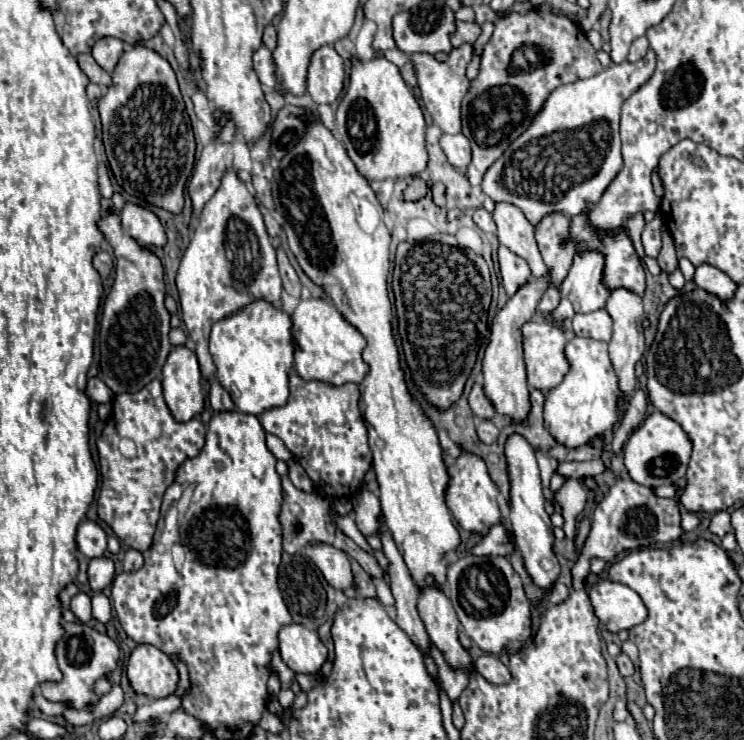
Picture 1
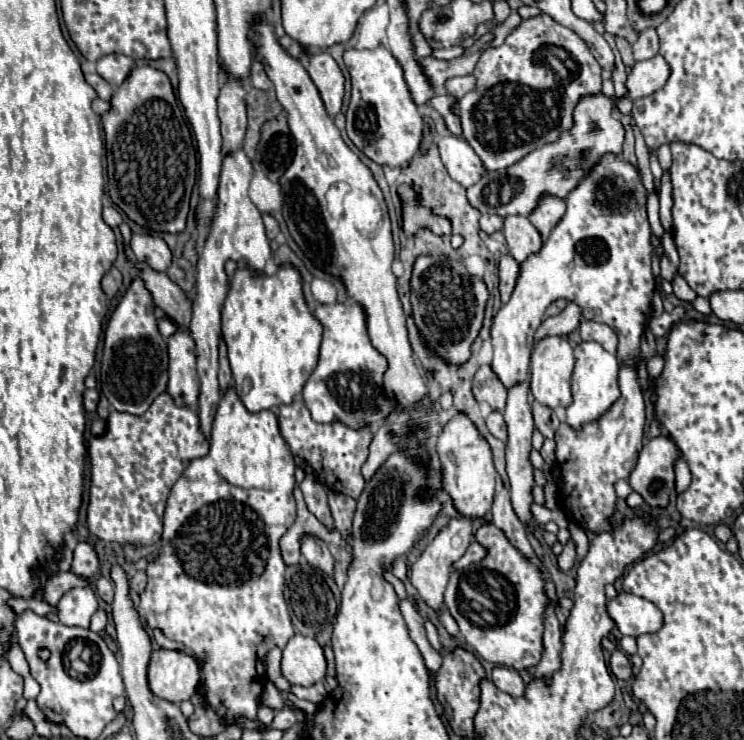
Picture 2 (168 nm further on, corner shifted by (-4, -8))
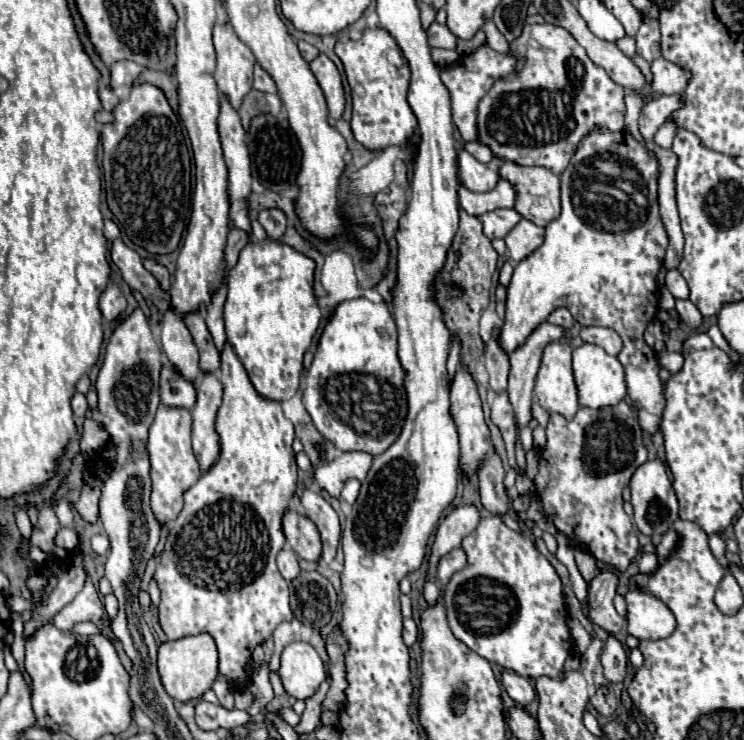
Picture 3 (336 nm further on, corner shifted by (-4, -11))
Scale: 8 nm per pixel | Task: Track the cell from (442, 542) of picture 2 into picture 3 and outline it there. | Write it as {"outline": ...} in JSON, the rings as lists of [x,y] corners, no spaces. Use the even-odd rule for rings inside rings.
{"outline":[[[458,506],[454,508],[438,526],[430,560],[428,560],[428,580],[436,582],[436,564],[440,562],[440,556],[446,556],[454,548],[460,548],[464,536],[468,536],[480,522],[480,514],[474,506]]]}

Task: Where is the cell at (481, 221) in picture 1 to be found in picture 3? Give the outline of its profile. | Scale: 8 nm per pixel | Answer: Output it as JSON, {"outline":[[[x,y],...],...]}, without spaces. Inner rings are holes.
{"outline":[[[494,210],[488,212],[484,216],[480,216],[480,222],[484,224],[484,234],[494,240],[494,238],[504,238],[518,222],[520,222],[520,214],[516,210]]]}

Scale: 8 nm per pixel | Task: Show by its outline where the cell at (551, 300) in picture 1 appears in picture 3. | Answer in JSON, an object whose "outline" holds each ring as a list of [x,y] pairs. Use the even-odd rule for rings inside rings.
{"outline":[[[556,308],[550,316],[548,316],[548,322],[550,324],[556,324],[556,326],[562,326],[562,328],[572,328],[572,324],[574,324],[574,318],[572,318],[572,314],[570,314],[570,310],[568,308]]]}

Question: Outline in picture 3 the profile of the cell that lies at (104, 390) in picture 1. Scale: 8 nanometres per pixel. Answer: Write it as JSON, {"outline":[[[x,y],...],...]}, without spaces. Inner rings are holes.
{"outline":[[[74,394],[72,396],[72,410],[76,416],[84,416],[88,410],[88,400],[84,394]]]}

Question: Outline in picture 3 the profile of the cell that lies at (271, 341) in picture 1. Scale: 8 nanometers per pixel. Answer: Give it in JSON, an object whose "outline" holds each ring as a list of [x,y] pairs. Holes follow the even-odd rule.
{"outline":[[[266,240],[248,242],[240,252],[238,264],[228,272],[228,298],[224,304],[226,336],[256,392],[266,400],[284,402],[300,390],[302,358],[312,346],[322,320],[312,292],[314,268],[316,264],[294,248]]]}

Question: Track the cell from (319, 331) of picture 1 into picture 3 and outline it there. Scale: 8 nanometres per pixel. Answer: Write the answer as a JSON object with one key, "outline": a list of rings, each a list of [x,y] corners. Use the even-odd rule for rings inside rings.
{"outline":[[[366,298],[340,302],[328,318],[316,346],[316,356],[306,370],[302,400],[316,430],[338,450],[364,450],[372,456],[382,454],[400,434],[406,418],[406,392],[402,398],[402,366],[396,356],[396,324],[384,302],[374,304]]]}

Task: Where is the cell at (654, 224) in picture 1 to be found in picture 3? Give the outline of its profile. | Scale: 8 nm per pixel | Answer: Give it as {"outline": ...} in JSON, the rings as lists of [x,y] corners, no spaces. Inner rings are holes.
{"outline":[[[668,270],[666,272],[666,288],[672,292],[674,298],[688,298],[690,290],[686,286],[686,280],[678,270]]]}

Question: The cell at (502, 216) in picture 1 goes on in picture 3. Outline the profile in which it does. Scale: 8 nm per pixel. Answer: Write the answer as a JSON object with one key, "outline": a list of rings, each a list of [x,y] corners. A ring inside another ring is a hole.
{"outline":[[[522,218],[504,238],[508,246],[508,256],[512,264],[518,264],[524,260],[530,252],[534,252],[544,242],[544,228],[536,226],[534,222]]]}

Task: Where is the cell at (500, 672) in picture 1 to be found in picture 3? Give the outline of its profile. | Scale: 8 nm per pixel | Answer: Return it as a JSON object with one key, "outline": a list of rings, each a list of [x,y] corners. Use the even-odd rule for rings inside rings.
{"outline":[[[510,670],[502,672],[502,686],[508,692],[508,696],[516,704],[522,704],[522,706],[528,706],[536,696],[536,690],[534,690],[532,682],[524,676],[518,676],[516,672],[510,672]]]}

